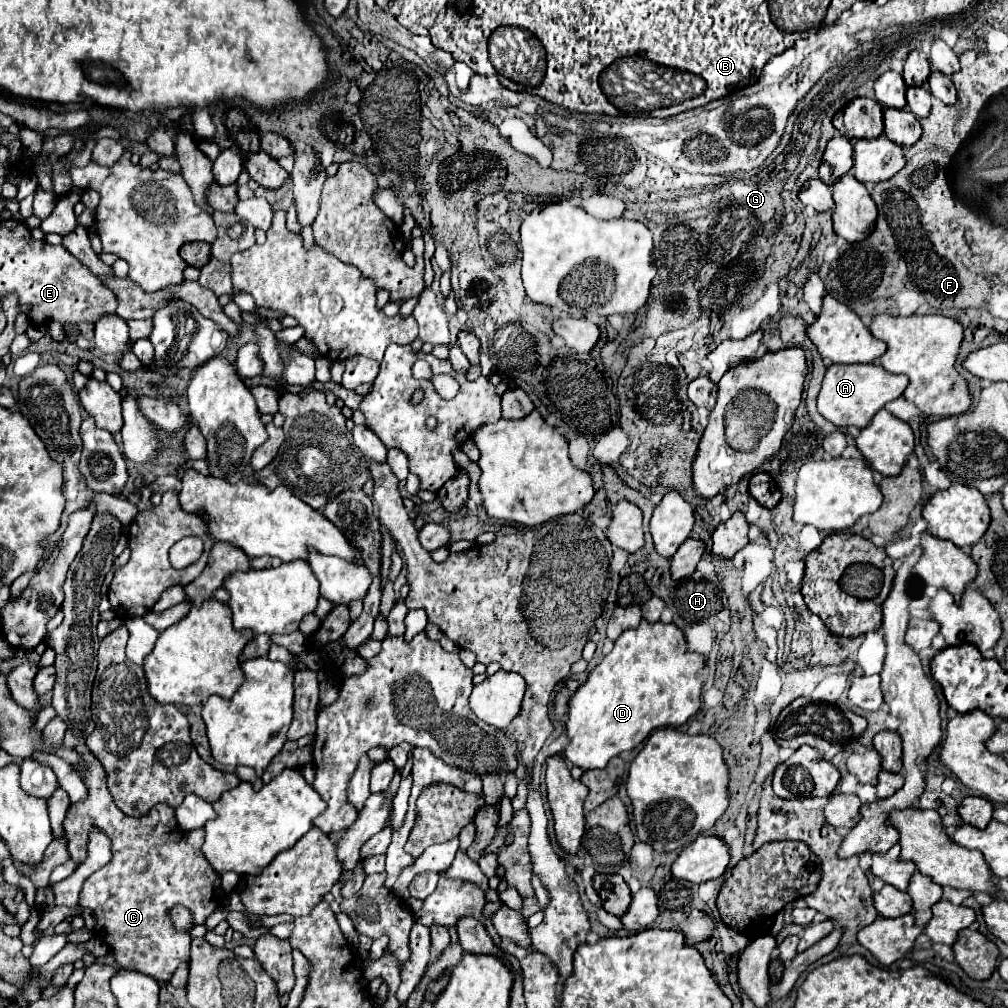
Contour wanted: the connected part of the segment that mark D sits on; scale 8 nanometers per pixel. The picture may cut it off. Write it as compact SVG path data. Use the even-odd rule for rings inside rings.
M643 620L639 628L625 630L615 640L613 650L589 674L587 682L575 692L575 696L569 702L569 714L567 714L569 746L565 748L563 756L583 770L593 770L593 768L601 770L607 766L611 758L639 746L653 730L663 726L671 726L671 728L683 726L699 710L699 696L703 682L699 680L697 672L703 670L703 666L705 666L705 656L691 652L687 648L683 630L673 622L647 624L647 620Z

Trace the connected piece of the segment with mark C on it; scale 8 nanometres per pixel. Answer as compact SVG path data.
M83 754L83 760L89 766L87 772L81 772L83 780L89 788L89 798L85 802L71 804L67 810L67 816L63 822L63 828L67 832L67 840L69 840L67 848L69 848L71 860L81 864L85 860L85 854L87 854L87 832L93 826L93 828L103 830L111 838L113 858L105 868L101 868L99 872L95 872L93 876L89 876L85 880L79 904L83 908L95 910L97 924L93 928L93 934L99 936L107 944L117 966L129 968L129 970L139 970L143 974L153 976L157 982L169 982L169 978L175 974L177 966L181 962L189 960L189 942L191 942L191 936L187 932L177 932L173 928L173 924L169 922L169 918L167 918L169 908L173 908L175 904L183 904L193 912L193 922L205 922L207 916L215 908L221 908L223 900L225 900L225 892L219 884L219 874L207 864L207 860L203 858L203 852L201 852L203 830L193 830L193 832L183 830L177 836L179 826L175 822L173 810L169 806L163 806L163 804L155 806L143 818L131 818L131 816L123 814L113 804L113 798L107 790L105 770L103 770L101 762L97 758L93 758L91 754Z

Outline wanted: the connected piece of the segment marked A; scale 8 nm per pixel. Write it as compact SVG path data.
M833 364L827 368L827 374L823 378L823 388L817 398L817 408L825 420L833 422L837 428L849 428L845 424L865 428L871 418L891 400L903 396L903 388L907 386L907 376L895 376L889 374L879 364Z

